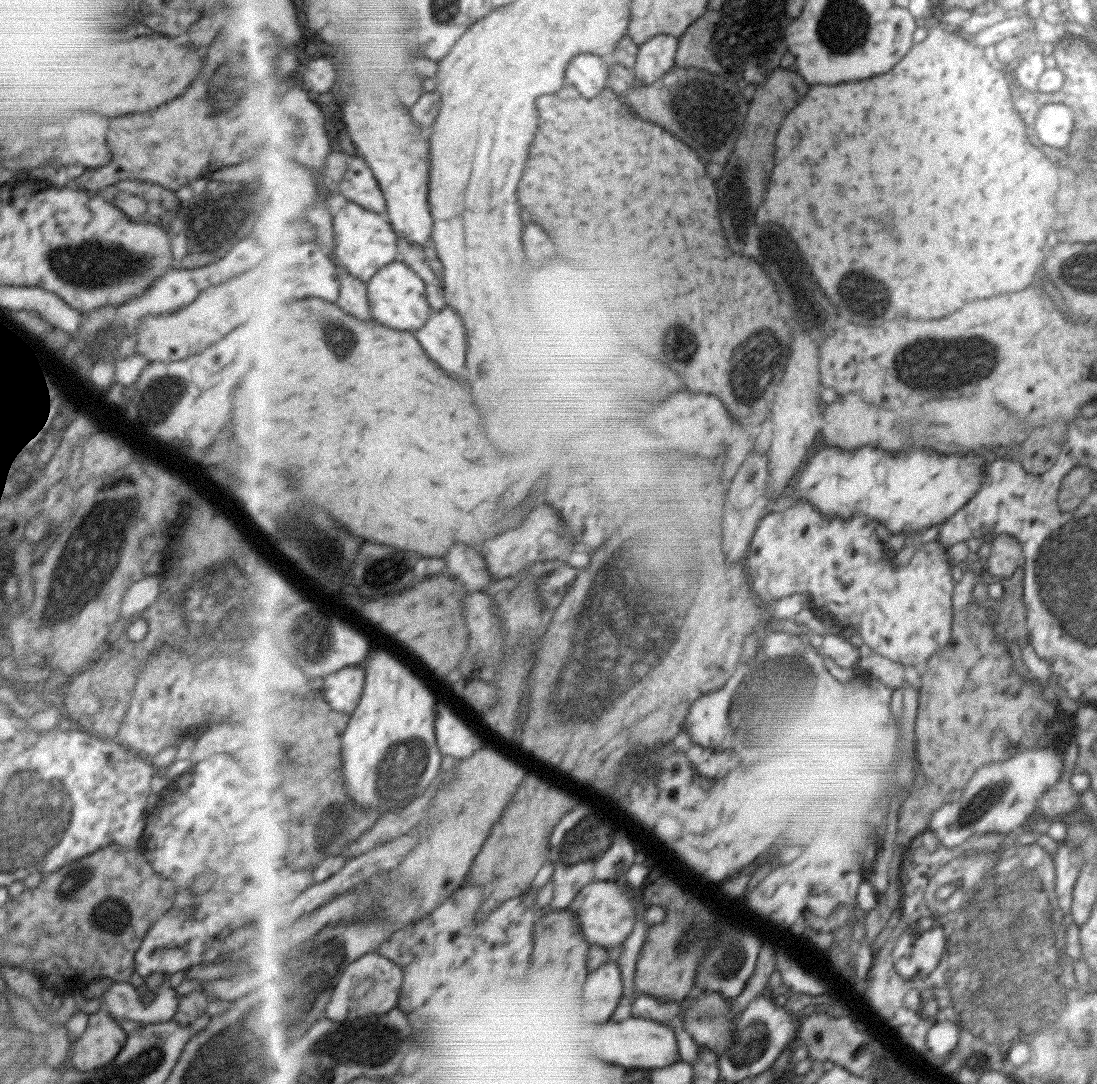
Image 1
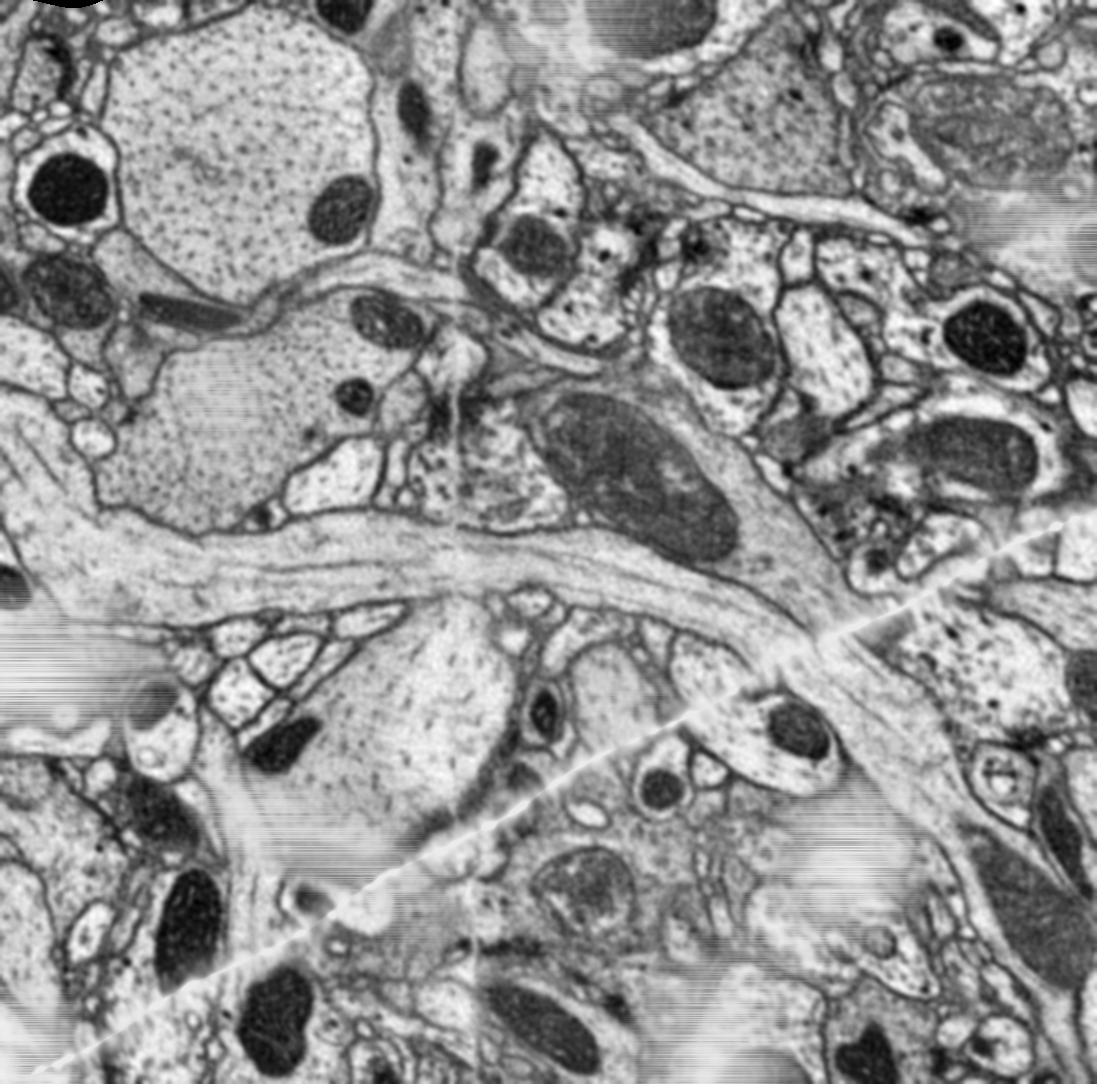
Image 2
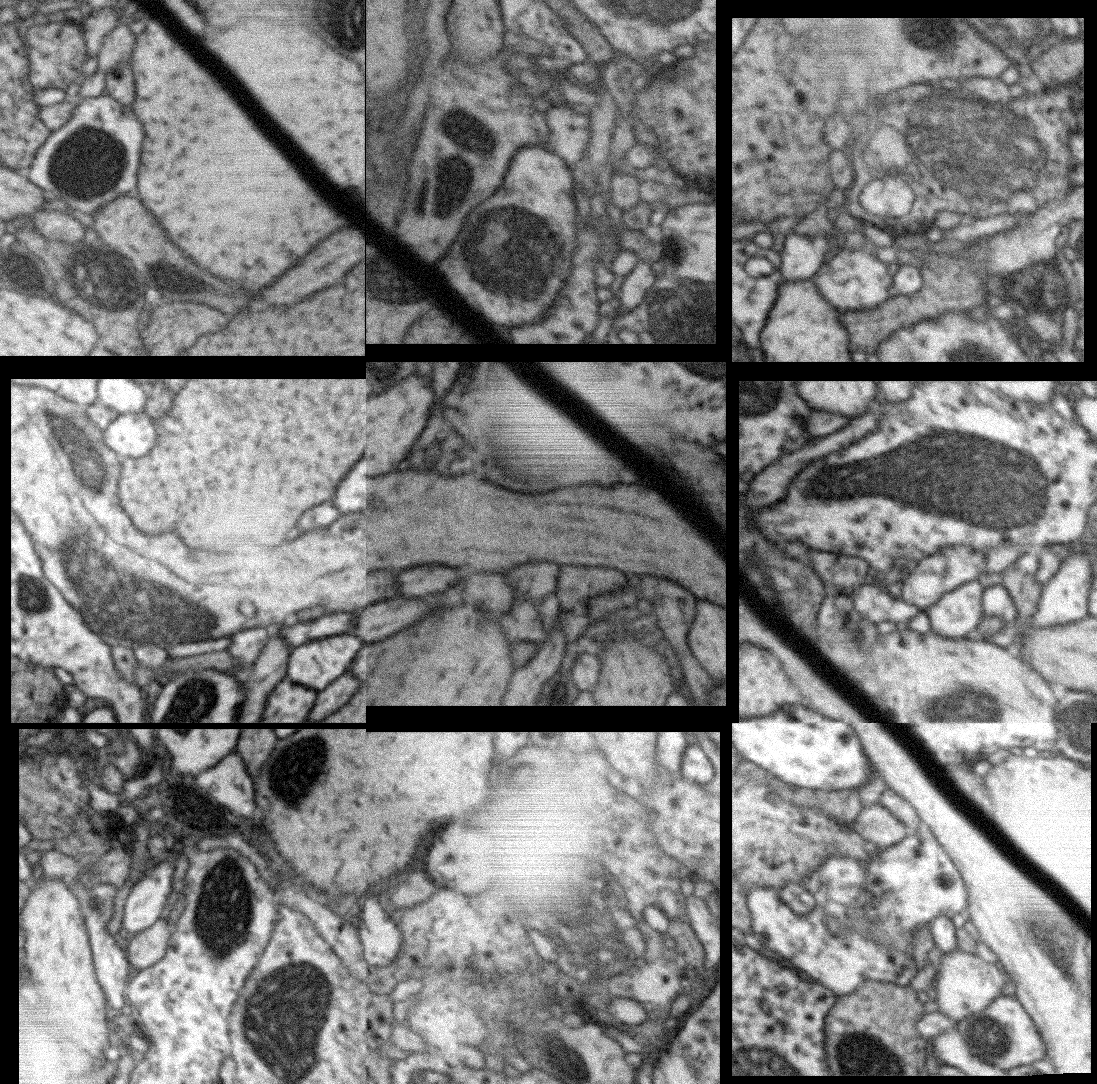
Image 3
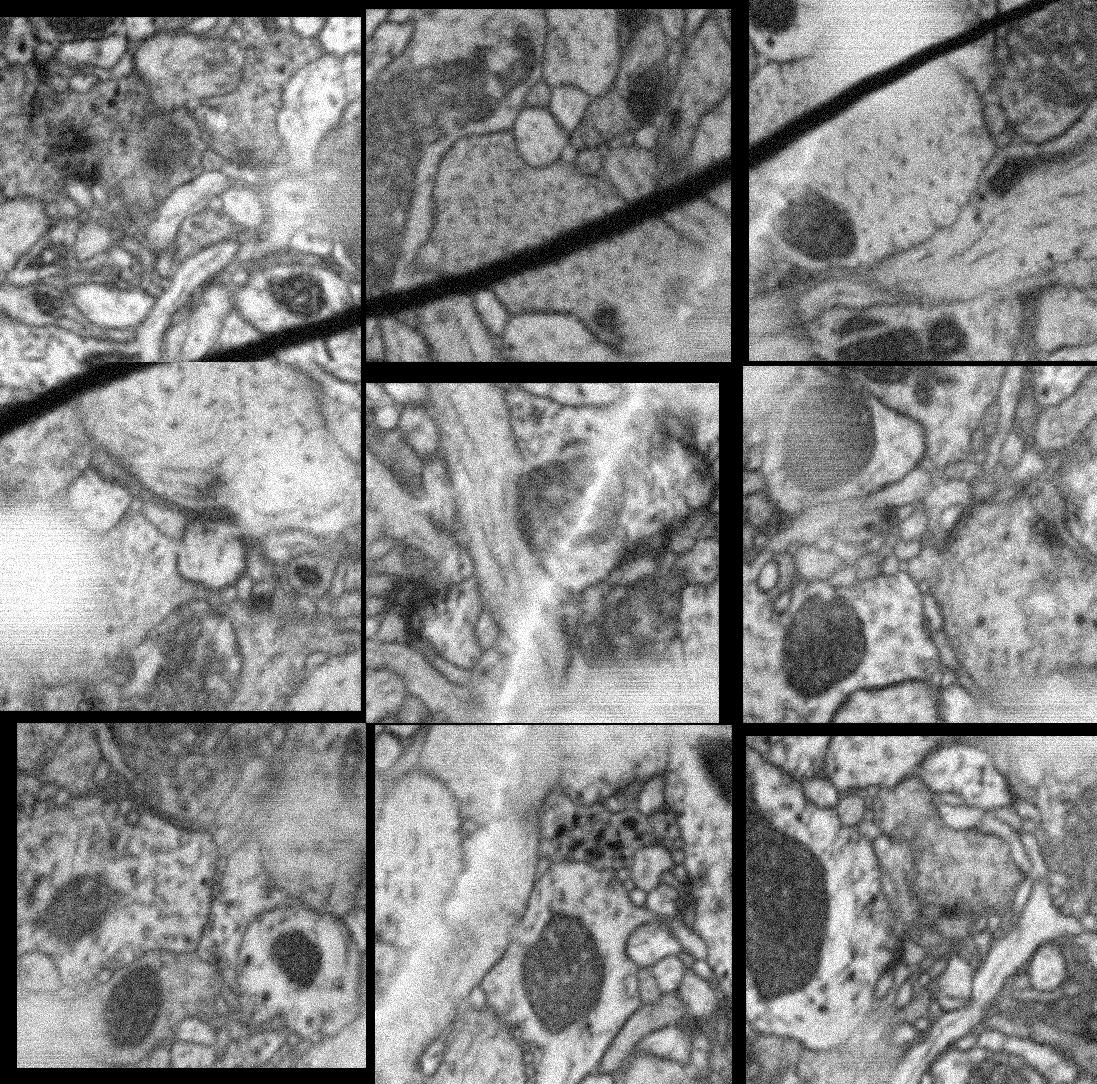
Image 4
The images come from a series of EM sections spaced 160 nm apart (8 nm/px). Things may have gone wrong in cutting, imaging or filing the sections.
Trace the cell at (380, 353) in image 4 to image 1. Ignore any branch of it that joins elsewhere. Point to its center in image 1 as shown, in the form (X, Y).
(397, 299)

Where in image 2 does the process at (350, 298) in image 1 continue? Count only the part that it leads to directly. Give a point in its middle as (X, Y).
(333, 654)

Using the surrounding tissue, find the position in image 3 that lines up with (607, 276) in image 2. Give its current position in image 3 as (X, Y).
(585, 270)

